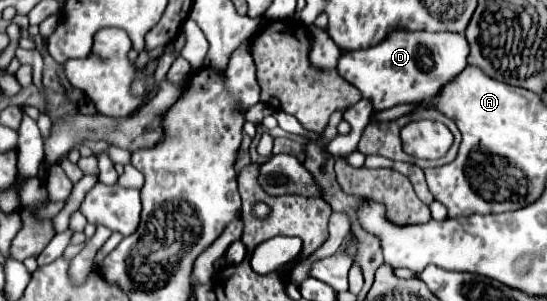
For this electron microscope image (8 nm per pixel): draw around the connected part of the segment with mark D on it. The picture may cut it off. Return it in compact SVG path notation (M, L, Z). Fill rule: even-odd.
M391 32L383 44L371 50L343 52L337 72L351 82L363 98L373 102L375 110L385 110L397 104L421 102L421 98L435 96L447 80L455 78L459 70L467 66L469 44L463 34L457 32Z

